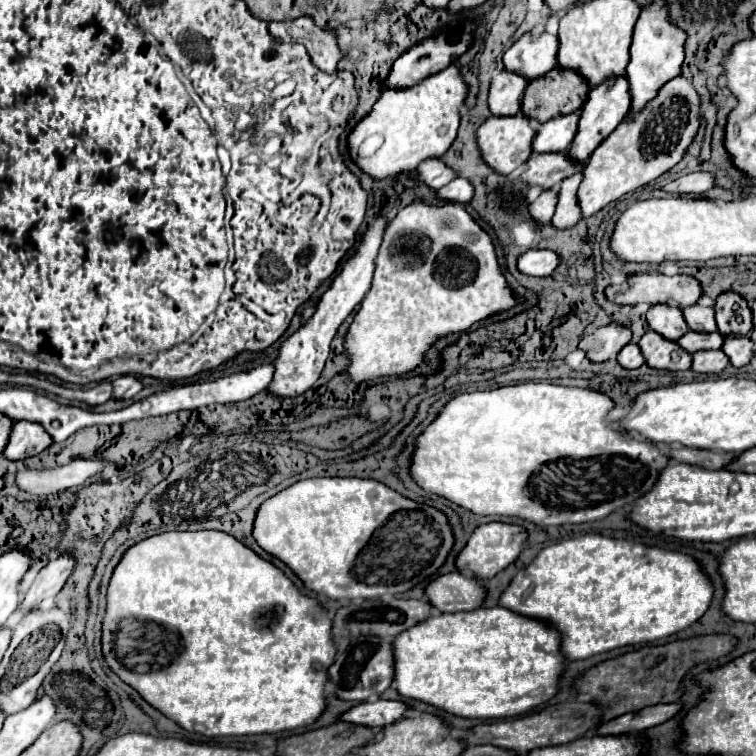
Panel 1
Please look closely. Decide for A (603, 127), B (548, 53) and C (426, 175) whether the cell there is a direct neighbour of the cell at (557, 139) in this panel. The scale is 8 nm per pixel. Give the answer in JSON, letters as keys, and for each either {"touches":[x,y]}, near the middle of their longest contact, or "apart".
{"A":{"touches":[574,132]},"B":"apart","C":"apart"}

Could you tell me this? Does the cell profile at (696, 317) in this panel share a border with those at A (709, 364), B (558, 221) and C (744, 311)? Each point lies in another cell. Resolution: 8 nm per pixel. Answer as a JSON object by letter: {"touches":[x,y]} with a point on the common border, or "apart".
{"A":"apart","B":"apart","C":{"touches":[715,319]}}

